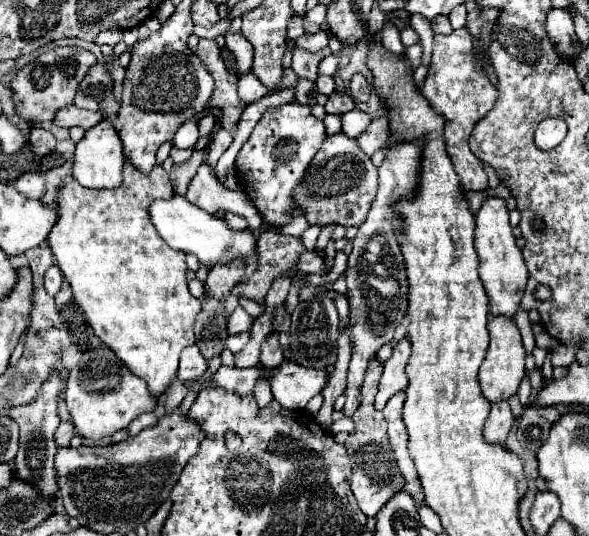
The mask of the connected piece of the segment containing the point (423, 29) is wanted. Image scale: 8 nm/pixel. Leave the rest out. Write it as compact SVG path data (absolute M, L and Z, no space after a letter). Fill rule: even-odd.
M411 16L411 28L419 34L423 46L423 64L431 62L431 46L433 46L433 30L431 22L425 16Z

